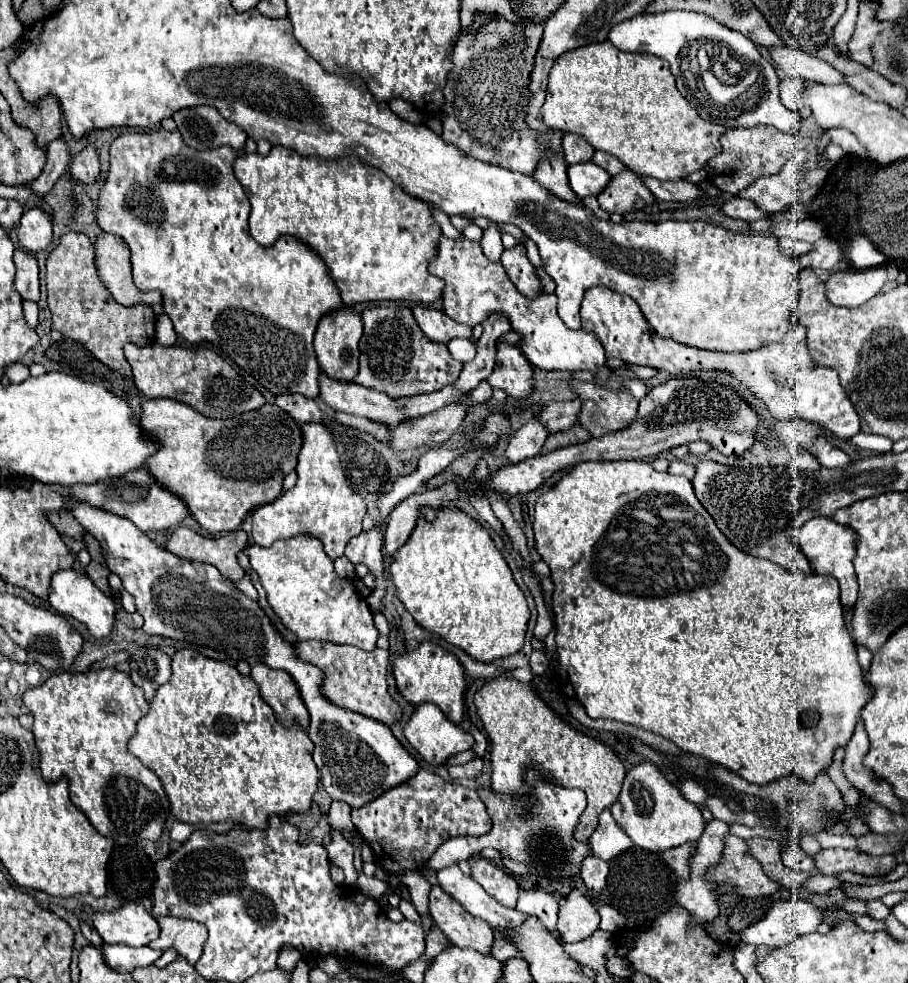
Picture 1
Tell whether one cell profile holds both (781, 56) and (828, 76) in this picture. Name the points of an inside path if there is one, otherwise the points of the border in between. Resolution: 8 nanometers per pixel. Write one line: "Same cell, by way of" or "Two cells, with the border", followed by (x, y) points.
Same cell, by way of (805, 61)

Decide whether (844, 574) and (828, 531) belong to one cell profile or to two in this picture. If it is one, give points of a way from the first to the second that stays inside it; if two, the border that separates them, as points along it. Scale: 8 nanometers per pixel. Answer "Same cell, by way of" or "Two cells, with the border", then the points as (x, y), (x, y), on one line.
Same cell, by way of (838, 560)

